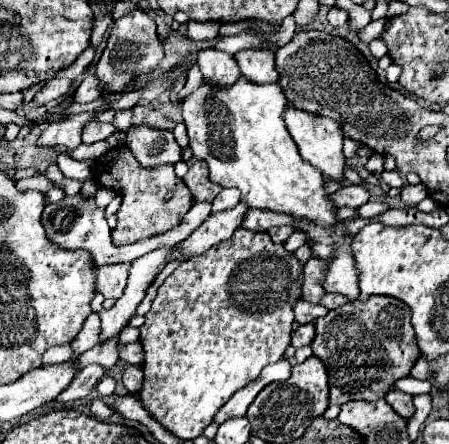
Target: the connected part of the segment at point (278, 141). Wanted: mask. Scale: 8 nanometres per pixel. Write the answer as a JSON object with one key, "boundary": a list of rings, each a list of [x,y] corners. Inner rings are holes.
{"boundary":[[[239,77],[229,89],[213,89],[201,83],[195,95],[187,97],[181,105],[189,147],[197,159],[207,161],[209,179],[225,189],[237,187],[241,191],[241,203],[247,203],[249,209],[291,215],[295,227],[307,235],[313,257],[327,263],[325,293],[339,293],[349,301],[357,301],[361,291],[351,253],[351,235],[339,227],[343,221],[337,217],[337,207],[325,191],[323,173],[301,159],[295,141],[285,129],[285,105],[287,99],[277,83],[255,85],[245,77]]]}

